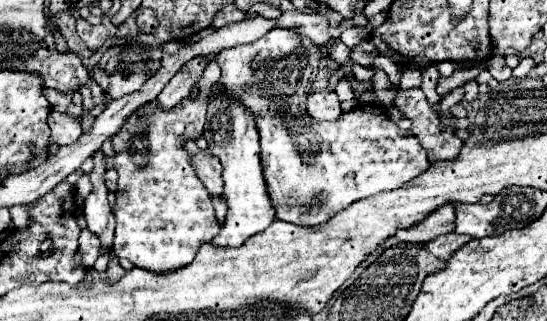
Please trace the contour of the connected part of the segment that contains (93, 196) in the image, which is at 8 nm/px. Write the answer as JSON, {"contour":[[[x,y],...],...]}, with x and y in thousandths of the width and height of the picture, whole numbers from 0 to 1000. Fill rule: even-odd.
{"contour":[[[181,467],[166,492],[170,492],[170,530],[163,536],[163,561],[170,573],[170,592],[155,617],[152,673],[159,710],[181,735],[188,779],[196,779],[207,760],[207,717],[210,717],[210,673],[196,636],[196,586],[188,561],[196,486],[188,480],[188,467]]]}

